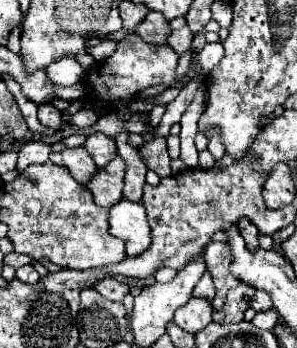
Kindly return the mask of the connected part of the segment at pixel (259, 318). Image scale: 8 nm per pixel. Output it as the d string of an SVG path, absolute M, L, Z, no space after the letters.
M276 309L256 313L252 323L256 323L256 327L260 327L260 329L272 329L278 323L278 313L276 313Z

